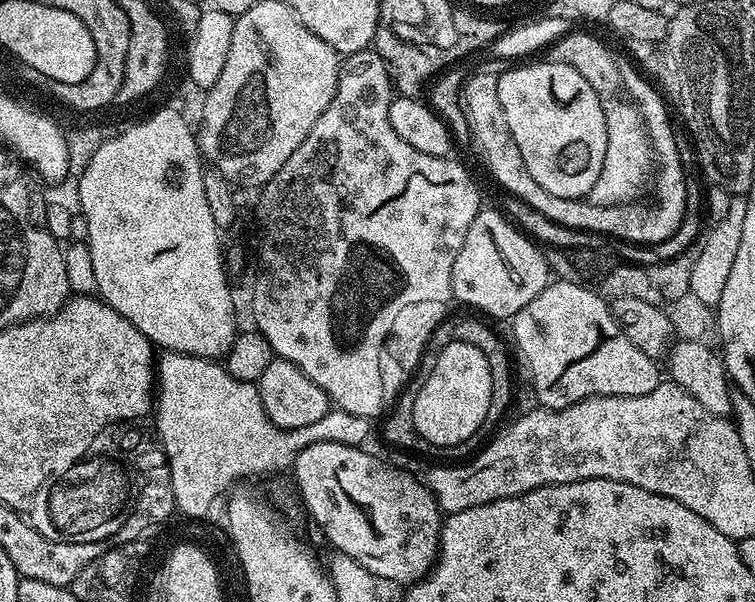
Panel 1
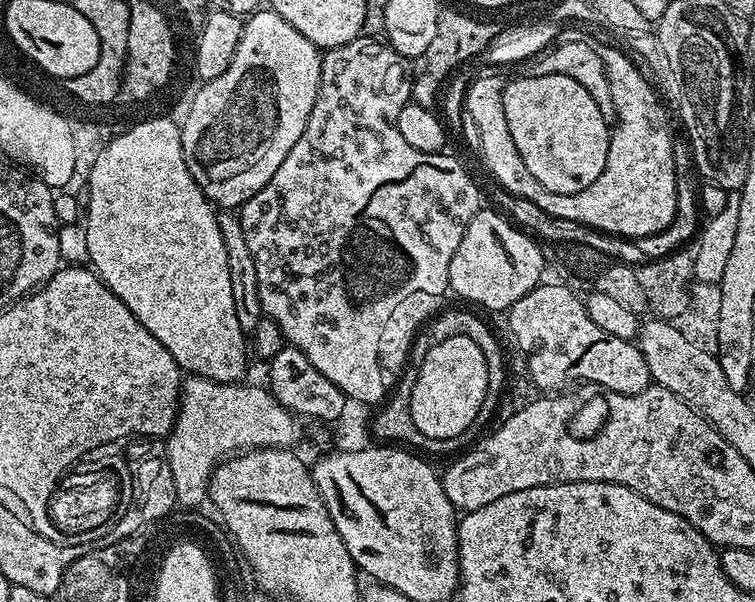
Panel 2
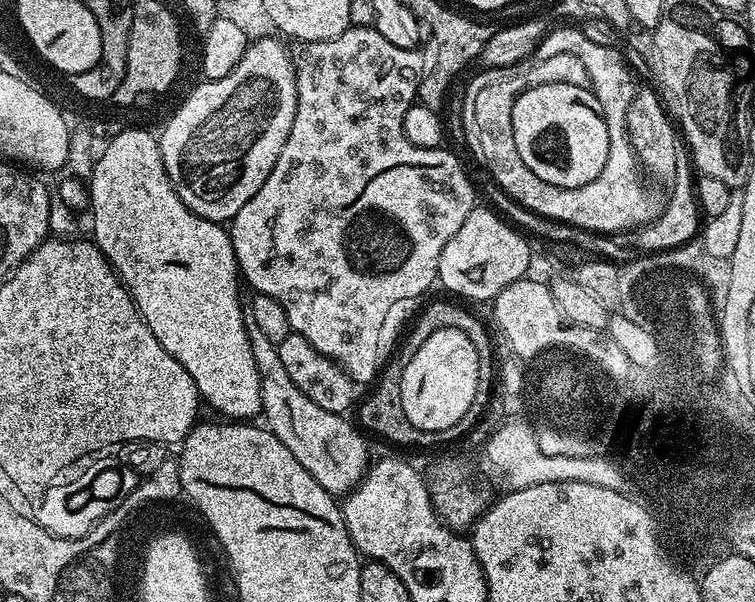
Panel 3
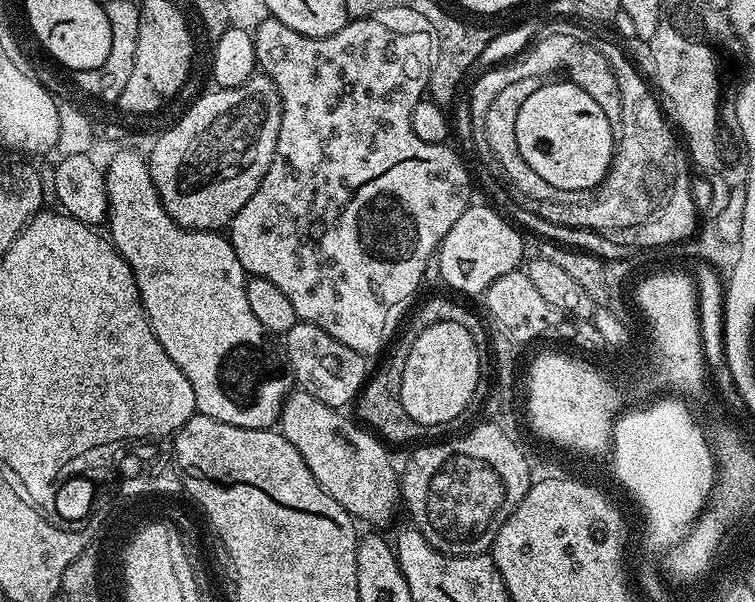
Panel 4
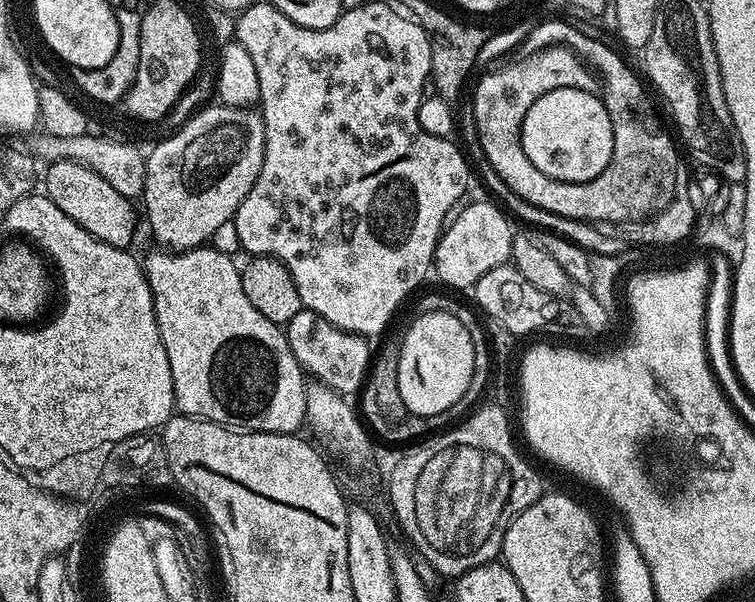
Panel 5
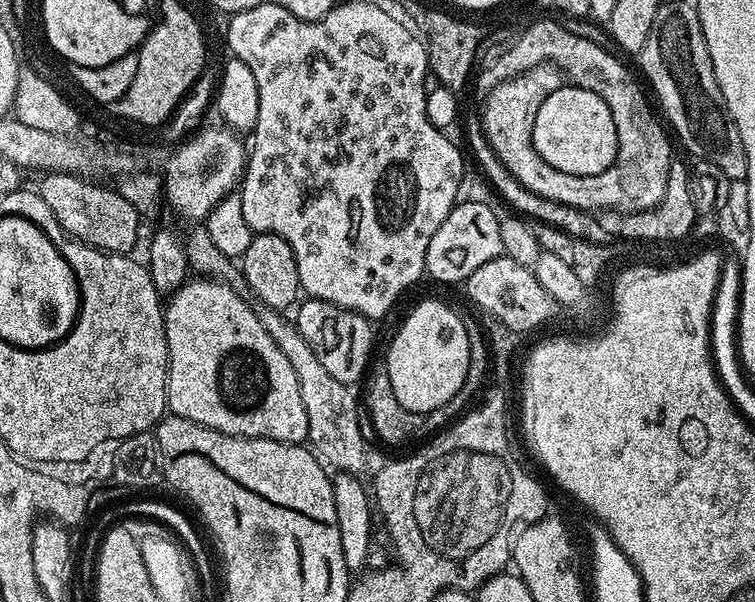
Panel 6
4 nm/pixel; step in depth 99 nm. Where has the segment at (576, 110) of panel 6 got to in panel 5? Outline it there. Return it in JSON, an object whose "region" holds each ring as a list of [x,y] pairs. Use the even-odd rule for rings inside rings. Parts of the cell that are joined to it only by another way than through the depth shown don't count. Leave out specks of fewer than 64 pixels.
{"region":[[[552,90],[538,98],[526,114],[521,126],[521,146],[542,174],[566,183],[588,182],[602,174],[611,161],[614,130],[610,114],[595,92]]]}

